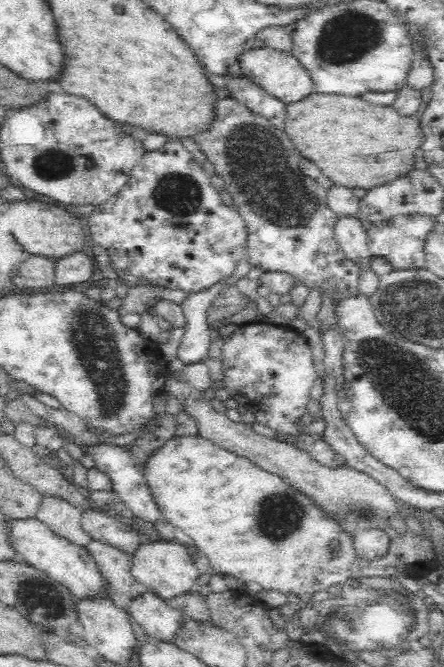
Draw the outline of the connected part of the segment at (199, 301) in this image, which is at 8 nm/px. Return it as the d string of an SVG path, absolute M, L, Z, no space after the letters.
M228 278L210 286L208 290L193 292L185 296L179 304L184 318L183 325L185 333L177 348L177 358L185 364L196 364L203 362L212 348L210 331L207 323L207 310L209 304L218 296L218 293L225 287L224 282Z

